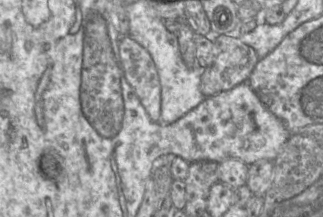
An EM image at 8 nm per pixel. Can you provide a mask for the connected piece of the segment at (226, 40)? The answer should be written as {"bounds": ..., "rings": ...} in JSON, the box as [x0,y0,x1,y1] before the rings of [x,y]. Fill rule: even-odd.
{"bounds":[200,35,259,97],"rings":[[[219,35],[214,38],[214,43],[217,47],[217,56],[211,66],[202,70],[201,75],[200,90],[205,97],[231,90],[237,85],[247,82],[259,60],[256,51],[239,38]]]}

